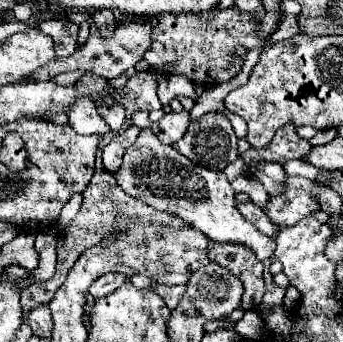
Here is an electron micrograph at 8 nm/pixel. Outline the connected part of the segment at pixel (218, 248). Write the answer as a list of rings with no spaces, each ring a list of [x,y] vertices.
[[[210,241],[208,259],[216,261],[230,271],[234,271],[244,283],[244,295],[240,307],[244,311],[256,309],[262,303],[264,295],[264,279],[262,279],[262,263],[254,257],[254,251],[246,249],[246,245],[220,245]]]

